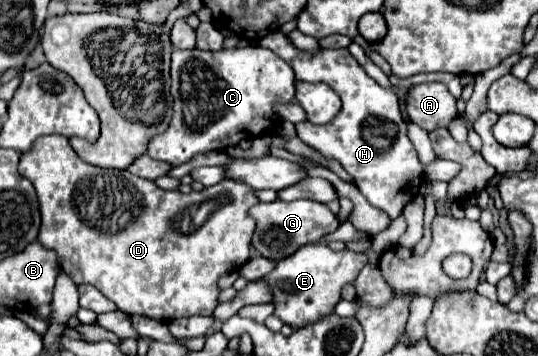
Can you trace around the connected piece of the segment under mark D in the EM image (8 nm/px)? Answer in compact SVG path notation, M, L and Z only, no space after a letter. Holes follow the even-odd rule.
M61 135L39 137L33 143L33 149L21 153L19 173L33 183L37 193L41 209L41 229L37 241L57 253L61 269L75 281L75 285L89 283L101 289L101 293L105 293L105 297L109 297L109 301L113 301L117 309L127 315L143 315L161 323L177 317L211 315L217 307L217 279L225 273L237 271L249 261L255 221L247 215L247 211L259 201L253 195L253 189L243 183L223 179L213 187L191 191L187 195L181 191L163 191L153 181L133 177L129 171L107 169L105 173L105 169L81 161L69 141ZM109 199L119 199L115 211L135 213L133 219L127 225L121 225L115 233L111 231L111 219L103 221ZM209 203L211 209L207 219L193 225L195 209Z

